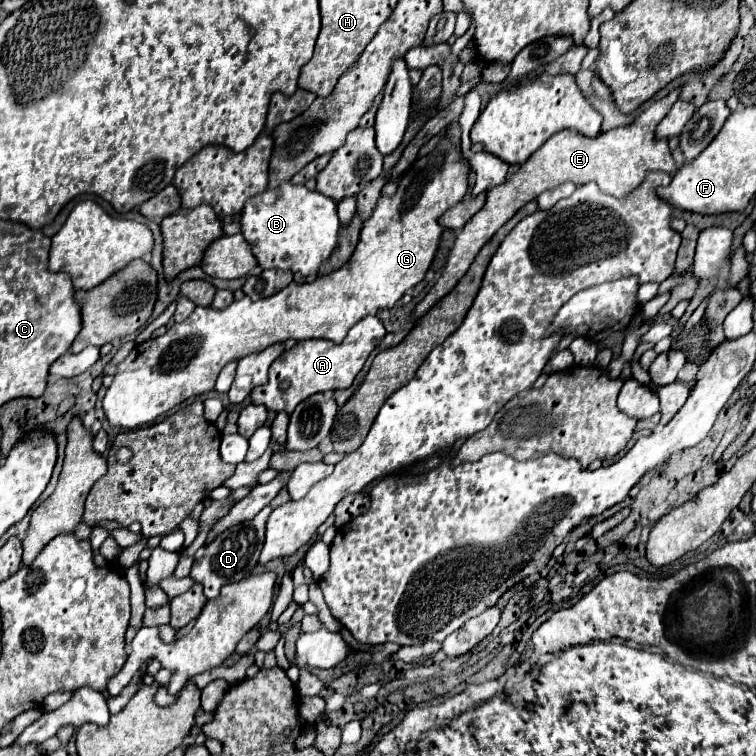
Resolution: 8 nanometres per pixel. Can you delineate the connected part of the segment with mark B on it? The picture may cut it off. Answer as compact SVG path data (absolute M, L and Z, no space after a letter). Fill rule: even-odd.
M282 183L280 187L270 189L268 195L272 195L270 203L264 203L262 195L248 199L240 215L240 231L250 243L258 265L262 269L278 267L294 273L300 271L304 277L318 273L338 245L340 221L336 201L294 183Z

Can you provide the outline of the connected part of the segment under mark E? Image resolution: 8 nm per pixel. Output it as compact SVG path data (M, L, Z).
M680 87L670 91L668 97L660 99L660 101L654 101L648 109L644 109L634 119L634 123L610 129L608 133L600 133L596 137L584 137L584 135L578 135L578 131L572 131L572 129L566 129L566 131L560 131L560 133L552 135L524 165L520 165L520 169L510 179L506 179L502 185L496 185L494 189L488 191L486 205L458 233L456 243L454 243L454 247L448 255L444 273L440 275L436 285L428 291L428 295L418 303L418 307L414 311L414 317L424 315L434 303L438 303L446 293L450 293L452 287L468 271L468 267L472 265L474 257L484 247L484 243L520 207L524 207L528 201L536 199L542 191L546 191L550 187L556 187L564 181L572 181L576 185L594 181L594 183L598 183L600 191L622 199L622 197L628 197L644 181L644 175L648 171L664 171L668 175L674 175L678 171L678 167L676 167L676 163L672 159L672 153L668 149L668 141L656 137L656 125L666 117L666 113L672 109L672 105L676 103L678 97L680 97Z

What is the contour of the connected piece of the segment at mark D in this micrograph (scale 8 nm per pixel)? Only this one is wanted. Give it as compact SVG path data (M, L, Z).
M264 507L254 519L240 523L236 527L230 527L224 531L224 535L218 535L210 545L204 545L196 551L194 555L194 565L190 569L190 579L204 585L204 595L208 599L214 599L220 595L222 585L234 583L244 579L256 565L258 565L258 555L264 545L264 529L266 529L266 519L272 513L272 507Z

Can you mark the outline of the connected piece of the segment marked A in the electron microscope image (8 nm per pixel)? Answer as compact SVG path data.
M368 315L348 331L346 339L340 345L332 341L324 341L324 339L300 341L296 347L292 347L290 351L284 351L270 365L268 383L254 387L250 393L250 399L254 405L264 405L272 411L284 411L290 415L300 401L308 399L314 393L348 389L354 383L360 369L364 367L368 355L382 341L384 335L386 335L384 325L376 317Z

